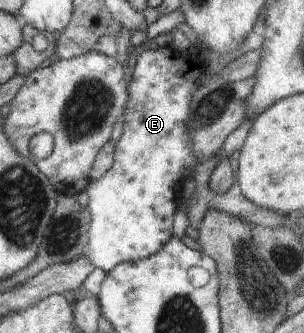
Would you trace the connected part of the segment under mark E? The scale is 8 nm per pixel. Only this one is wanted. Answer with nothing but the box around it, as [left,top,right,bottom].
[82,46,209,273]

